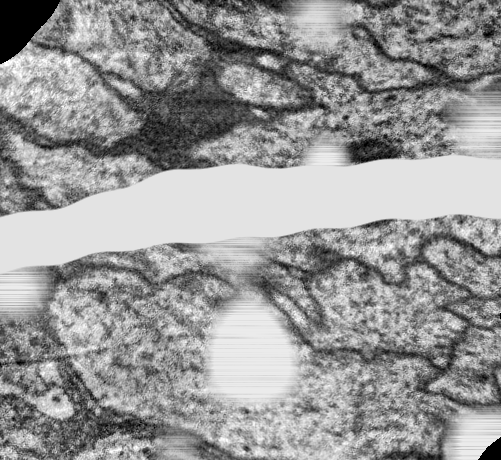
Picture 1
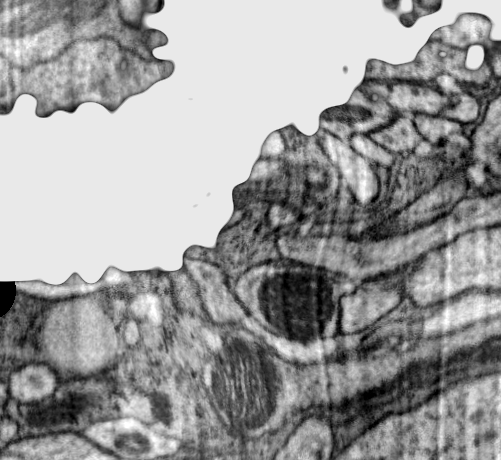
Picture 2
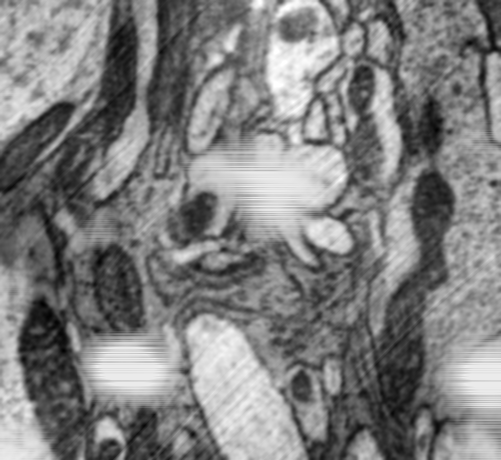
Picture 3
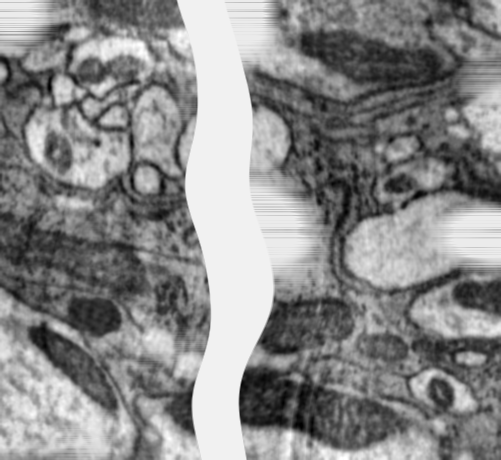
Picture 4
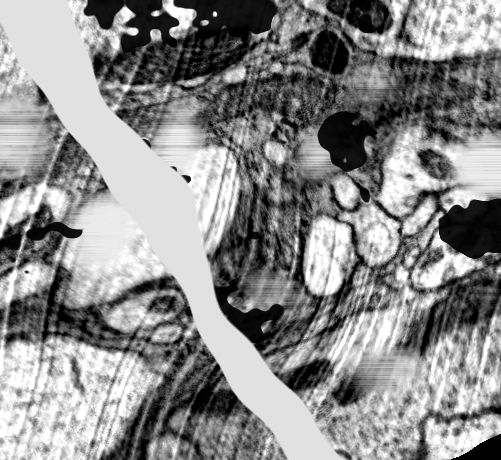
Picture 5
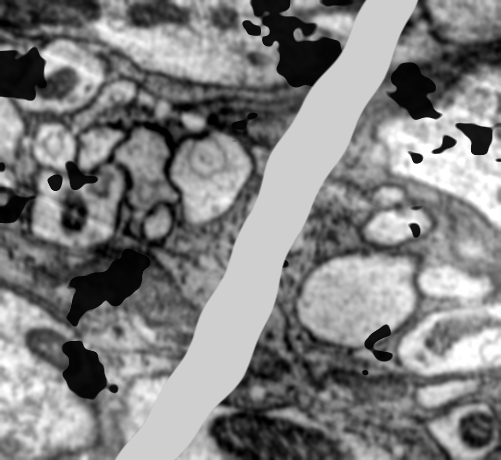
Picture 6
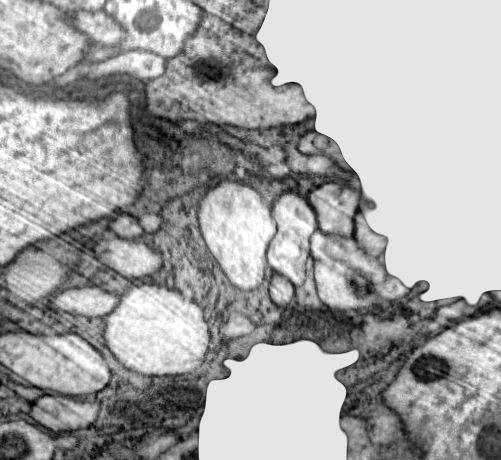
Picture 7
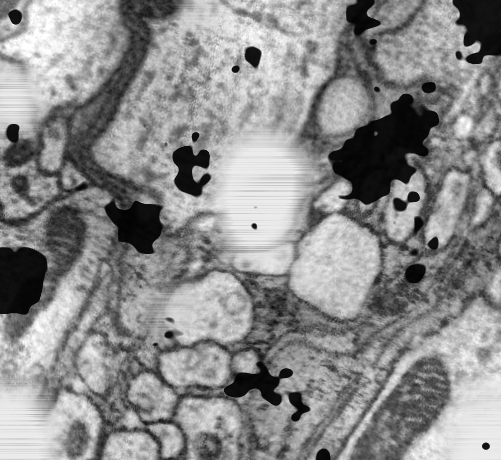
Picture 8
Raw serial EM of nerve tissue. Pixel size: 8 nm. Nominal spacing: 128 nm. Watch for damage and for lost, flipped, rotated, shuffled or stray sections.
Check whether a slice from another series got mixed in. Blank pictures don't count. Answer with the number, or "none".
1

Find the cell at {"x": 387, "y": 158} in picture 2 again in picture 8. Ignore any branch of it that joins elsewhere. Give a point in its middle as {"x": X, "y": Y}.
{"x": 154, "y": 400}

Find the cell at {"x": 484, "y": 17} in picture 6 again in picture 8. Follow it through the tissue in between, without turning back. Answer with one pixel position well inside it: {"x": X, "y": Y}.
{"x": 73, "y": 37}

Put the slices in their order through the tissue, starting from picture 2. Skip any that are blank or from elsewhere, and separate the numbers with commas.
2, 3, 4, 5, 6, 7, 8

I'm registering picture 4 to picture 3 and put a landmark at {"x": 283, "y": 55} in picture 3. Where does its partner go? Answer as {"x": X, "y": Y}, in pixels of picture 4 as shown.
{"x": 75, "y": 151}

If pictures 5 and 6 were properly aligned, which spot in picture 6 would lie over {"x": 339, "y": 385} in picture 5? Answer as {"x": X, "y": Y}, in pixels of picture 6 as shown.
{"x": 234, "y": 31}

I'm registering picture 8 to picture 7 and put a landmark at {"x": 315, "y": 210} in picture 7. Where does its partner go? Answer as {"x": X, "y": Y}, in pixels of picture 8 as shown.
{"x": 157, "y": 375}

